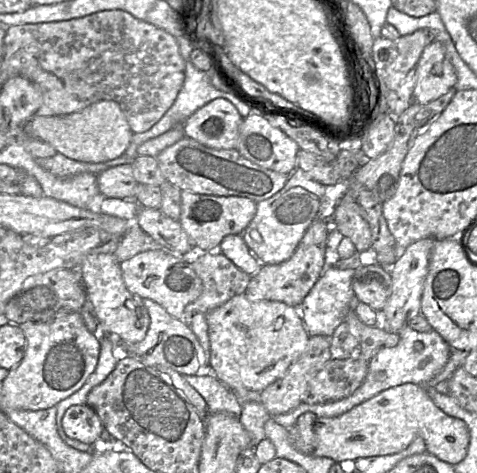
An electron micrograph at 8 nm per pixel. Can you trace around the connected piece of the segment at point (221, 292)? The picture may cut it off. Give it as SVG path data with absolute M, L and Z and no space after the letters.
M195 249L195 253L187 257L189 265L201 279L203 288L200 296L185 307L179 320L192 330L200 343L203 351L202 366L209 366L210 341L207 315L232 297L244 294L251 276L238 269L228 258L220 253L218 249L210 252L202 252Z

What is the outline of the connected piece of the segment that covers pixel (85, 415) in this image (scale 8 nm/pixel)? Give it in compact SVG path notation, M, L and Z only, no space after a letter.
M86 403L70 406L62 416L61 427L67 437L88 445L93 445L104 430L99 417Z

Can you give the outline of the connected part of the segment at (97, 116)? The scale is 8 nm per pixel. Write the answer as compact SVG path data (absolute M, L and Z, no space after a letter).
M110 100L96 102L67 115L33 117L31 125L33 134L50 144L56 153L89 163L119 157L129 147L133 135L119 104Z

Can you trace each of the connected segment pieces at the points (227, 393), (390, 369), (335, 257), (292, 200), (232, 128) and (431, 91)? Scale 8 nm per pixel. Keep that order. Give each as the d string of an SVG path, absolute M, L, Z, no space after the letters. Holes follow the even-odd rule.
M214 375L183 377L204 399L210 413L224 412L239 418L242 403L234 391L221 383Z
M405 326L399 332L399 337L399 343L395 347L380 349L369 359L368 372L363 383L350 396L324 404L309 405L301 403L294 410L271 418L277 424L288 429L289 427L293 427L297 419L304 413L313 413L318 418L336 417L386 389L406 383L425 386L425 384L444 368L449 359L452 350L451 347L434 329L429 332L418 332ZM415 342L421 342L423 344L422 351L418 352L414 349Z
M330 229L325 252L325 270L311 291L298 307L297 313L310 336L331 337L335 329L344 322L350 311L353 311L357 300L352 289L352 279L355 270L340 270L335 267L341 258L337 249L344 236L336 229Z
M296 168L278 193L257 203L256 214L241 236L251 253L261 264L277 265L291 258L307 229L314 221L320 219L320 210L326 191L327 186L312 180L301 169Z
M217 98L184 122L184 132L200 144L214 149L236 149L243 118L232 103Z
M440 41L428 44L419 59L413 102L426 104L447 93L457 84L457 75Z

